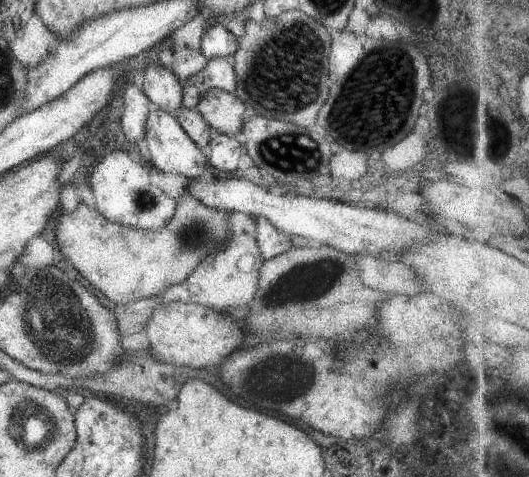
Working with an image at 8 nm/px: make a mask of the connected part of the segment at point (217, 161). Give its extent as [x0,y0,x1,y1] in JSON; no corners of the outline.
[206,133,242,172]

